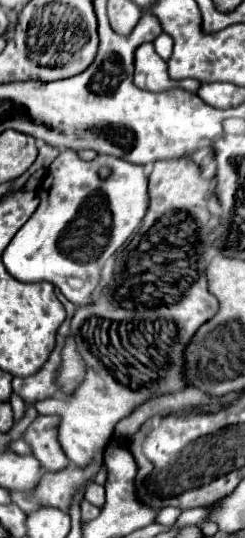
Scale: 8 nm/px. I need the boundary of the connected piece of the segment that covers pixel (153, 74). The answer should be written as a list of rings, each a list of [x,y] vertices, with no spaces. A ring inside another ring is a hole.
[[[144,43],[136,51],[134,85],[144,91],[164,91],[180,87],[196,94],[201,83],[197,79],[172,80],[166,71],[166,61],[154,51],[152,43]]]

